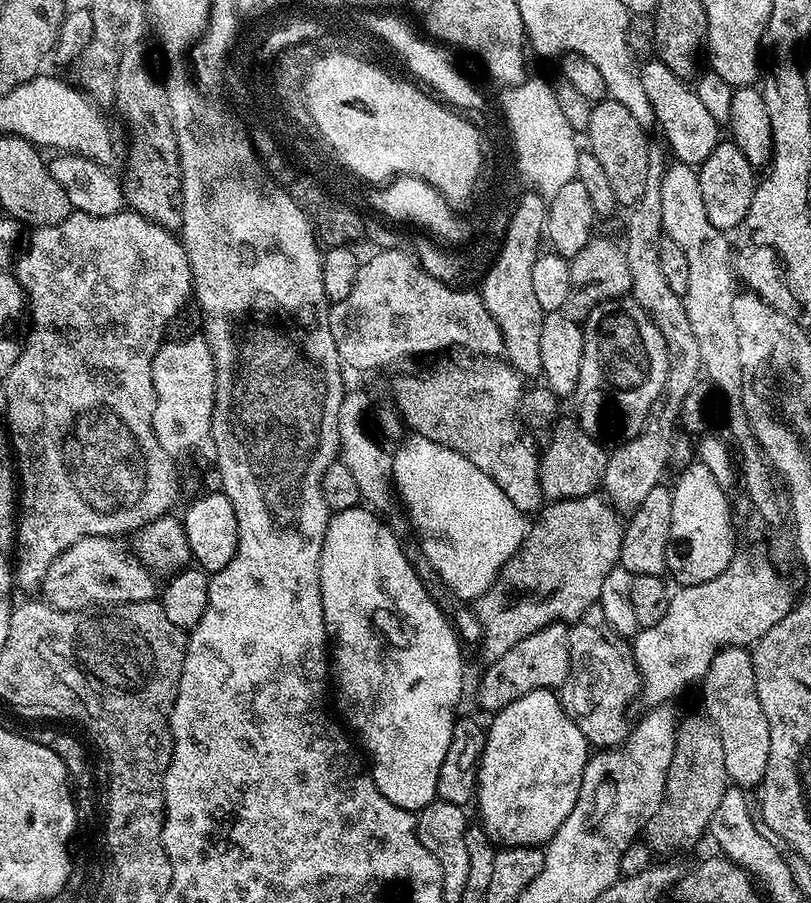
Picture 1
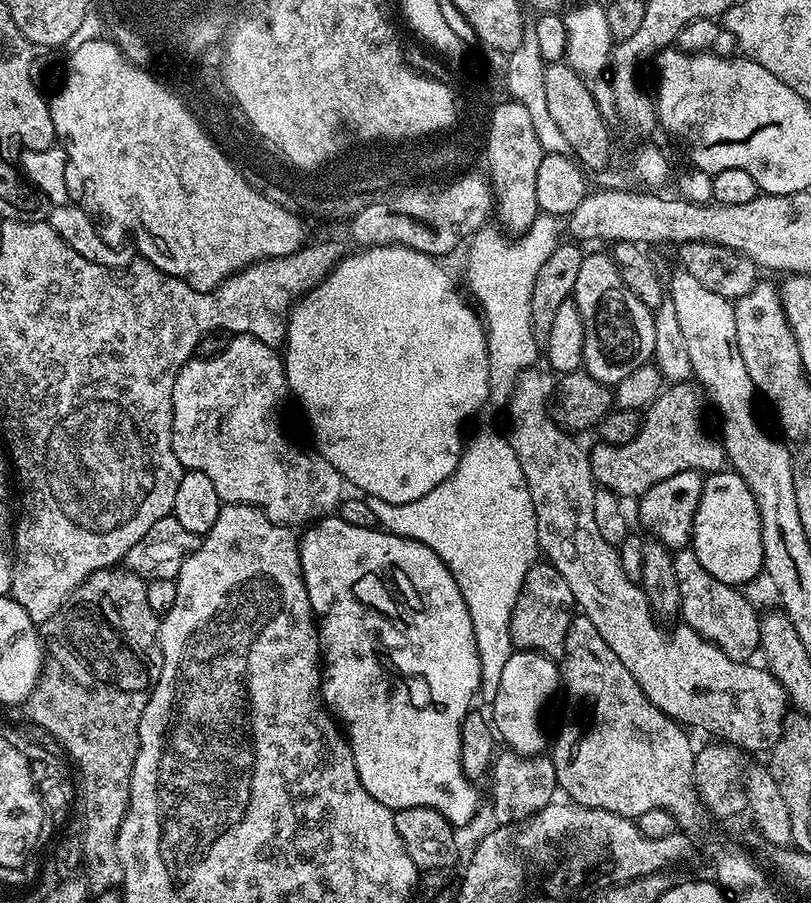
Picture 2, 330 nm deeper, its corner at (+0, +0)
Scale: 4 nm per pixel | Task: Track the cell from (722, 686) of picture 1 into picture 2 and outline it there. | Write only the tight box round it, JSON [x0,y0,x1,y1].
[673,550,761,662]

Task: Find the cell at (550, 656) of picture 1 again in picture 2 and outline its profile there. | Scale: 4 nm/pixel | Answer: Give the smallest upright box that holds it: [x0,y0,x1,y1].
[510,562,575,661]

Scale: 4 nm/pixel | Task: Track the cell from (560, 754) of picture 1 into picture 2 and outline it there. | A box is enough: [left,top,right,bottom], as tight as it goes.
[490,651,562,756]

